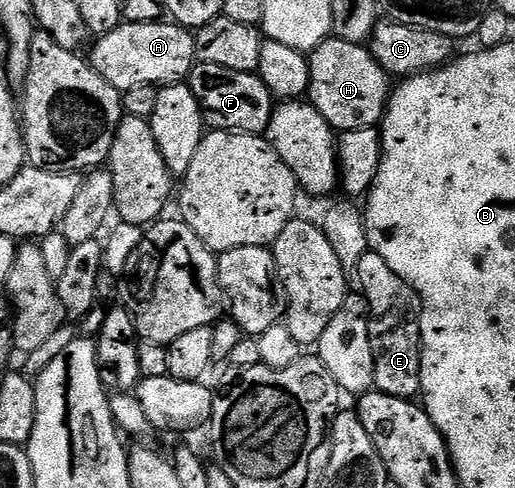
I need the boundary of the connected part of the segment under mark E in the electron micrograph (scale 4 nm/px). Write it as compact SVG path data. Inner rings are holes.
M369 249L354 270L354 279L360 282L359 294L368 303L368 328L370 329L370 349L374 353L374 387L390 397L415 400L420 395L422 385L422 325L420 324L420 294L415 291L378 253Z

